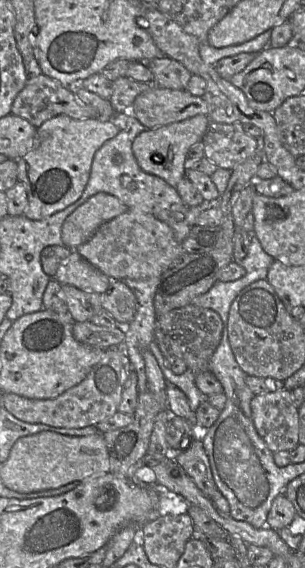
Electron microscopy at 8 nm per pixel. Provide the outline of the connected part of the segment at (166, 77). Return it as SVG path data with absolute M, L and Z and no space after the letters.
M163 56L146 62L153 73L153 86L185 90L192 73L182 64Z

